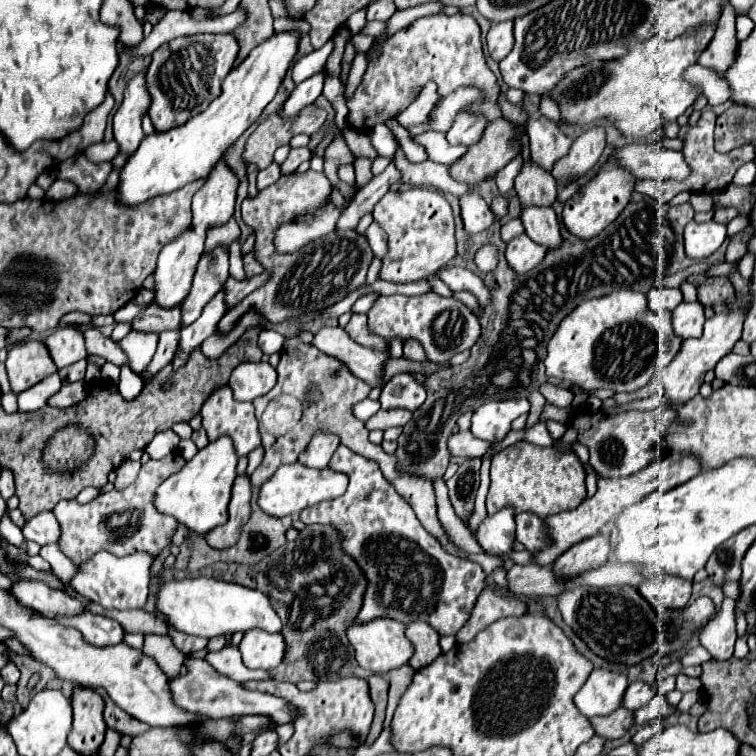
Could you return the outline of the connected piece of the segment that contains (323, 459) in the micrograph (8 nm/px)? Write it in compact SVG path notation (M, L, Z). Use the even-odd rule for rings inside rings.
M319 434L315 436L309 446L305 448L305 452L301 452L299 456L299 464L307 466L307 468L317 468L317 470L323 470L327 468L333 452L337 450L339 446L339 440L337 436L325 436L325 434Z

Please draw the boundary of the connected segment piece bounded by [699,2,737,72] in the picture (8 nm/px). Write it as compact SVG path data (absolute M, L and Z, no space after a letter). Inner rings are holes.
M727 2L725 12L721 12L721 24L709 44L709 50L701 54L699 64L717 72L725 72L735 62L737 54L737 38L735 38L735 10Z

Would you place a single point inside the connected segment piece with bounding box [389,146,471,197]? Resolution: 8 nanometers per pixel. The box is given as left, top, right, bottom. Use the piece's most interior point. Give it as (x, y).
(431, 173)

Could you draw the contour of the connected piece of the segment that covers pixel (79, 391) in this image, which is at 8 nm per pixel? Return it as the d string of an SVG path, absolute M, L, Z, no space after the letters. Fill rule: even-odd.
M77 382L77 384L65 384L55 396L49 398L49 406L53 408L69 408L73 404L79 404L81 400L87 398L87 388L85 382Z

